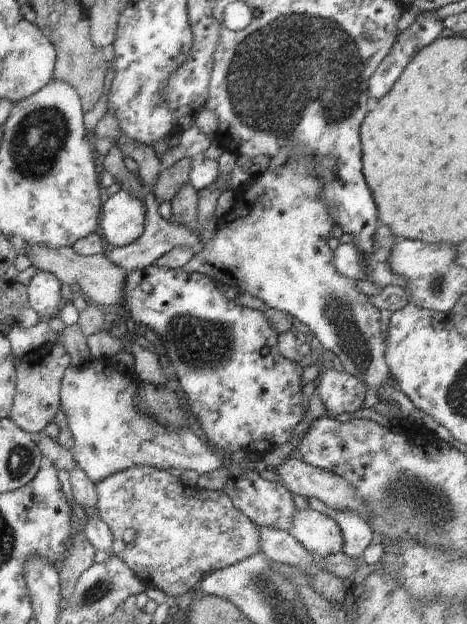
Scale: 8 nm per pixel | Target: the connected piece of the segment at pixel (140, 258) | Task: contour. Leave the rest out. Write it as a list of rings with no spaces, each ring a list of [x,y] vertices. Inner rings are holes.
[[[142,183],[142,192],[144,193],[144,204],[145,205],[145,225],[142,236],[138,238],[135,243],[126,245],[125,247],[107,247],[103,253],[112,264],[116,264],[118,268],[126,270],[127,273],[130,271],[146,268],[147,266],[154,265],[156,259],[164,256],[172,248],[176,246],[186,246],[190,248],[194,255],[198,254],[202,250],[202,243],[200,242],[199,235],[194,234],[188,226],[179,227],[171,225],[166,219],[162,218],[158,213],[159,202],[153,196],[151,188],[148,188],[146,184]]]

